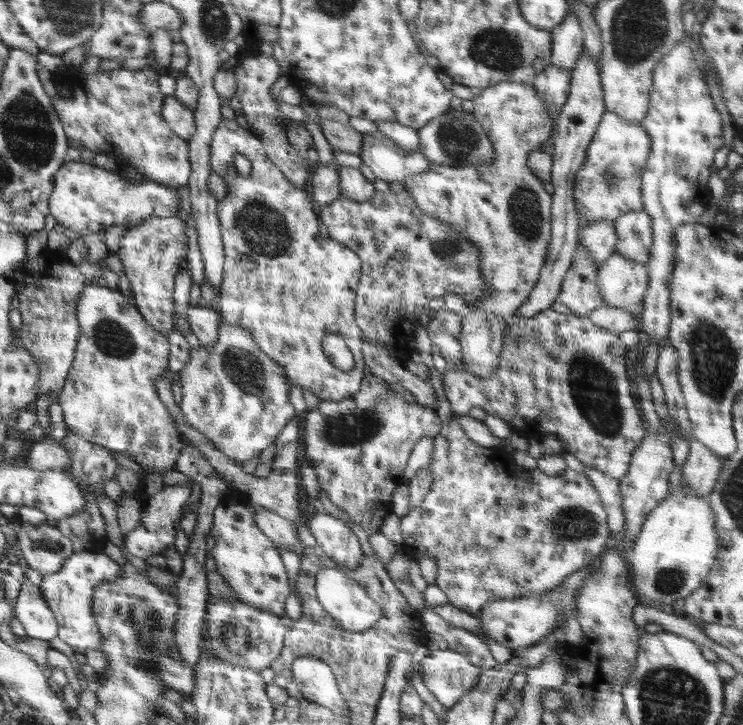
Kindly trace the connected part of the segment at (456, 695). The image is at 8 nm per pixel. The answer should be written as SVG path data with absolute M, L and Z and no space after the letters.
M450 649L432 651L420 662L420 671L426 688L448 708L469 693L482 674L467 658Z

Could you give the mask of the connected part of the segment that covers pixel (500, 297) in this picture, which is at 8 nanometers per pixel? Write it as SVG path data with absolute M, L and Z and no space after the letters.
M499 82L494 86L487 86L472 99L472 116L486 131L496 156L493 156L490 162L480 165L450 167L432 163L430 170L416 174L414 178L408 178L403 185L424 214L445 222L455 232L462 234L464 239L468 239L474 247L478 247L480 276L489 286L489 293L470 303L469 310L497 314L504 318L512 317L534 290L551 242L552 195L545 190L544 183L529 168L528 156L535 150L542 152L542 147L552 140L560 113L548 113L546 101L537 93L532 82Z

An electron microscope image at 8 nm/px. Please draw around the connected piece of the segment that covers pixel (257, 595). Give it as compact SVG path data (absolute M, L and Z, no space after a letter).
M226 504L217 506L209 530L209 535L214 538L214 547L210 552L216 563L216 571L234 592L237 601L282 617L292 589L291 580L277 546L271 544L269 538L258 528L254 515L252 506L230 504L228 510Z

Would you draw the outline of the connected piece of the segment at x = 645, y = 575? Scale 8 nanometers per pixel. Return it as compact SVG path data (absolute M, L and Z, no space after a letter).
M677 481L672 485L669 495L651 510L637 534L633 547L626 554L625 560L632 564L634 588L640 604L660 604L669 610L678 609L682 600L693 594L707 581L710 565L717 556L718 535L715 531L715 516L712 507L685 485Z

